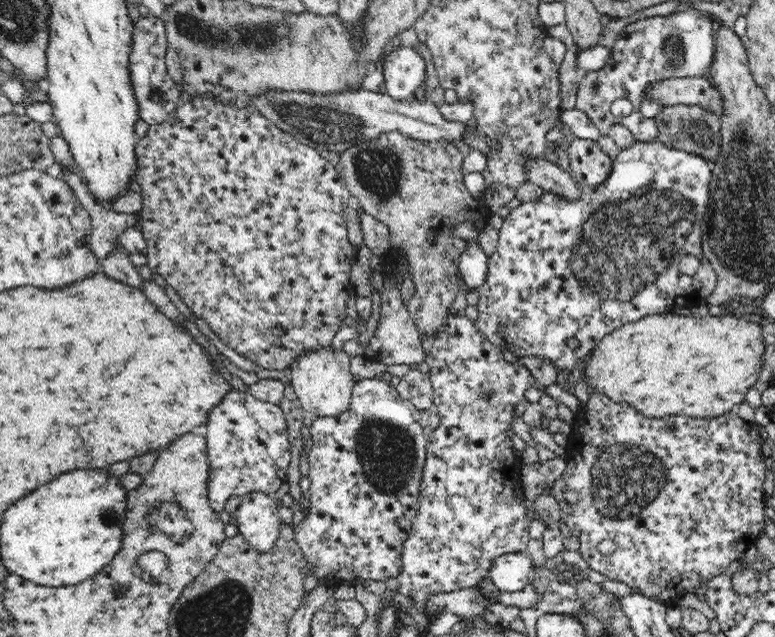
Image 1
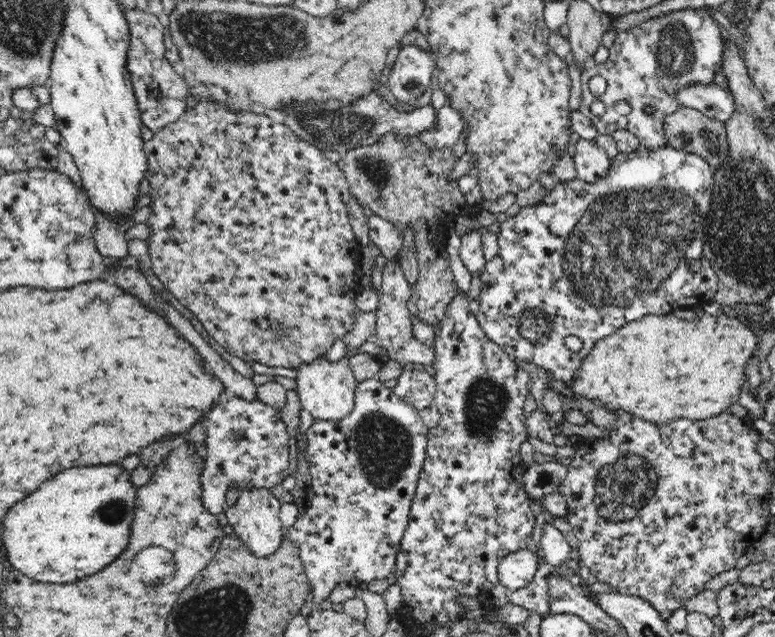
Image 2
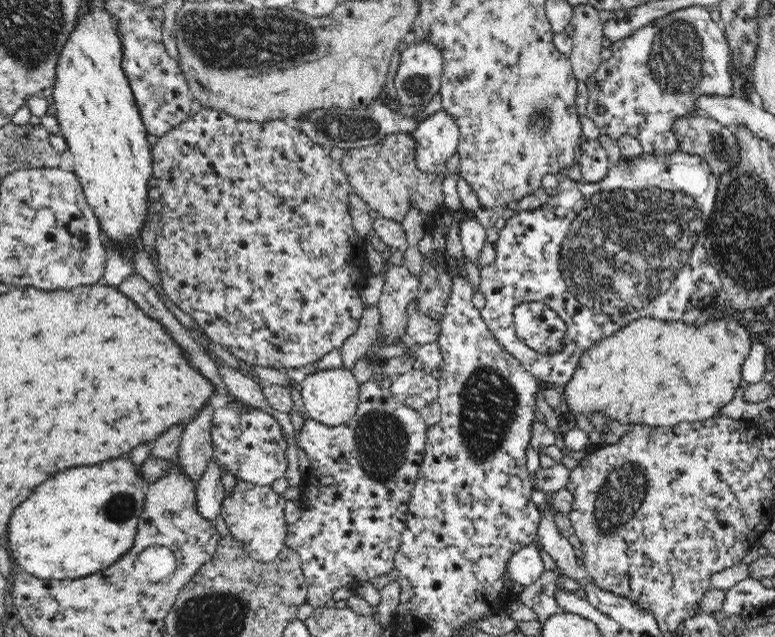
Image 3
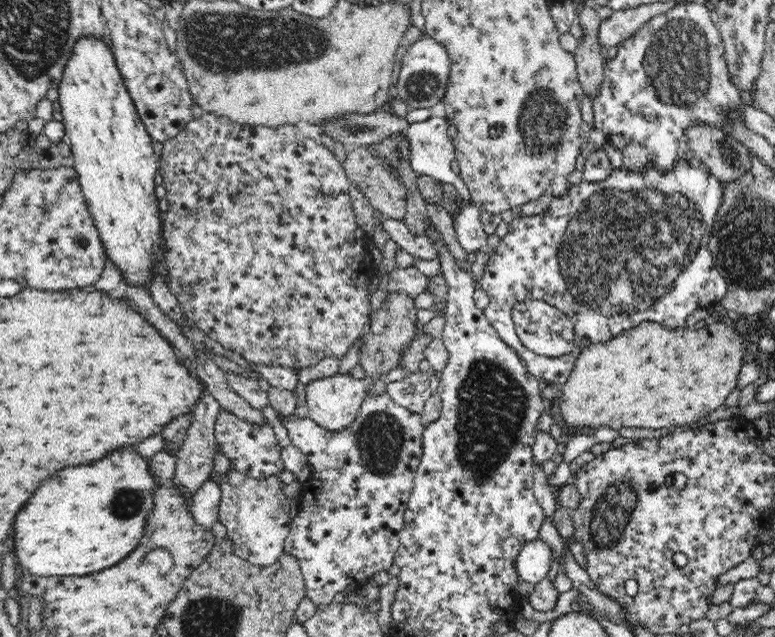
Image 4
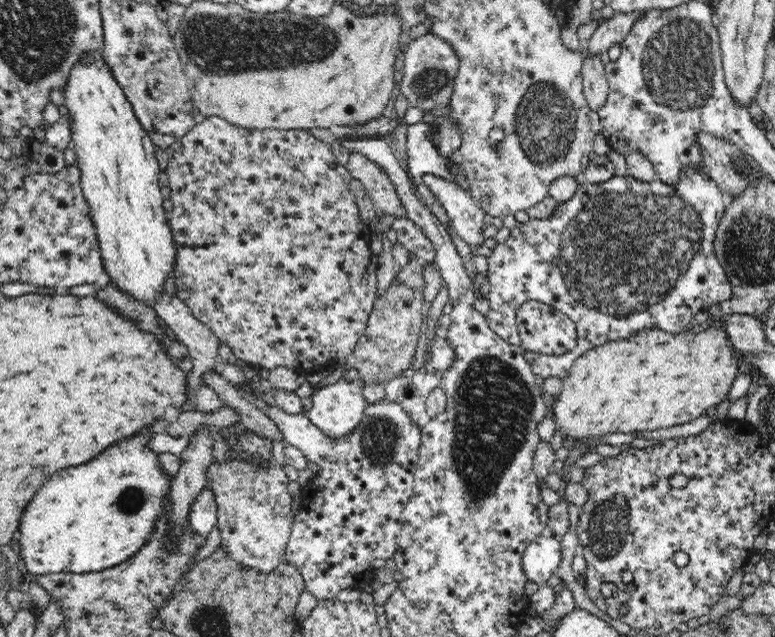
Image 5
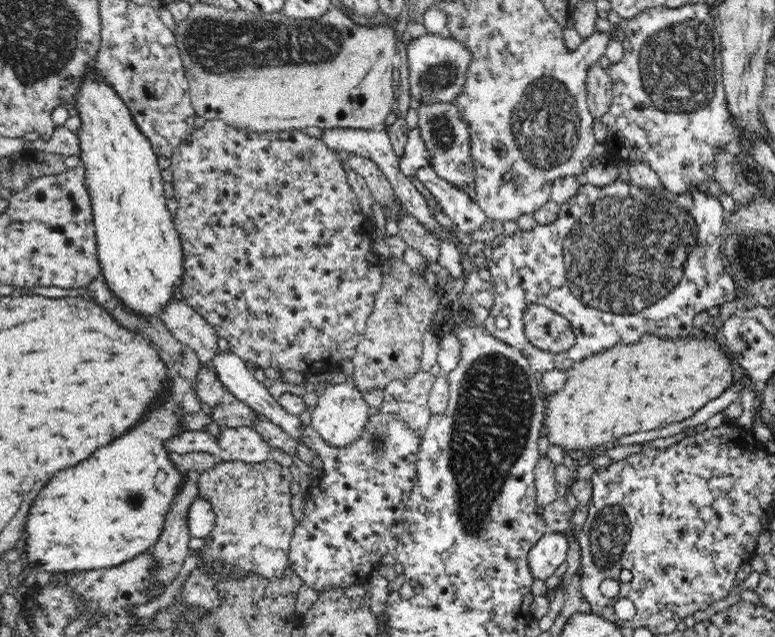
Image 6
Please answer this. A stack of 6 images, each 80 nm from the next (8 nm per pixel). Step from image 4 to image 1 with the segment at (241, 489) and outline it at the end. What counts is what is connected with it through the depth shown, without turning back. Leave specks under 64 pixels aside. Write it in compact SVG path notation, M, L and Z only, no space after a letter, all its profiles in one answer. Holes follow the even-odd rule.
M250 492L234 512L237 532L254 551L268 553L277 543L281 522L278 501L271 494Z

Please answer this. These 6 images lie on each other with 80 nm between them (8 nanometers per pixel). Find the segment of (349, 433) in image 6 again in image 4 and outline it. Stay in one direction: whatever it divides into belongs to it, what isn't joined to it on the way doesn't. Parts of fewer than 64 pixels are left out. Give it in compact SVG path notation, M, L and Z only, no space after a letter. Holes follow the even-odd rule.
M335 374L331 378L319 379L307 384L306 398L303 400L303 406L309 409L307 416L328 431L344 430L356 420L362 401L376 379L379 378L357 379L349 374Z

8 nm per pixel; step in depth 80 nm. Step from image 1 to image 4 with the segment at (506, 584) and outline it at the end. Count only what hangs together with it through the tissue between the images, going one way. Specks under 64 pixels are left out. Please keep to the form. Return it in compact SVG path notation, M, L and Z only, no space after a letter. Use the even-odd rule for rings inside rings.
M541 538L527 542L516 557L516 571L520 579L534 585L548 578L553 560L556 558L552 547Z

